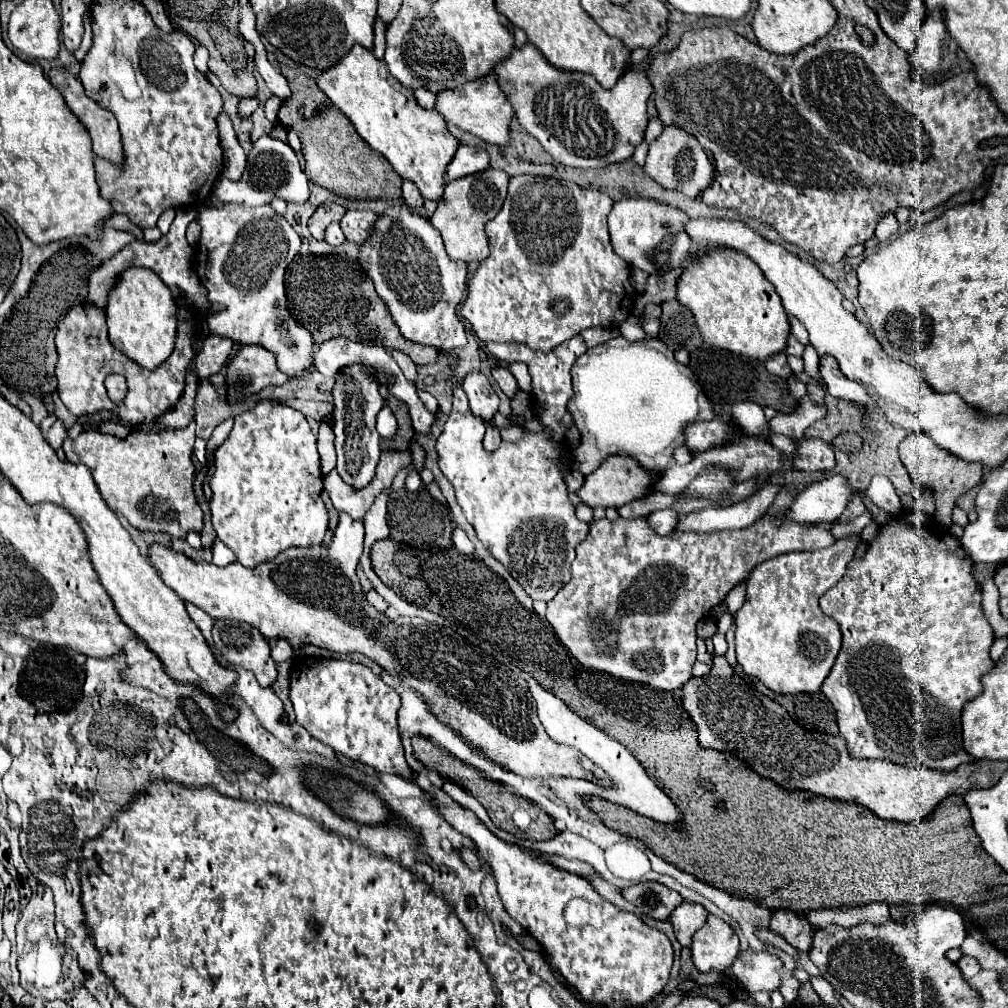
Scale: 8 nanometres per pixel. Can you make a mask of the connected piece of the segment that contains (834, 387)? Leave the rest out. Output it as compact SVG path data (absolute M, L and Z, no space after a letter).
M830 355L820 357L820 375L822 375L830 395L834 395L838 399L854 401L854 403L862 405L866 409L866 413L870 413L876 407L876 403L870 397L866 397L866 391L862 385L846 379L846 375L842 375L838 361L834 357L830 357Z

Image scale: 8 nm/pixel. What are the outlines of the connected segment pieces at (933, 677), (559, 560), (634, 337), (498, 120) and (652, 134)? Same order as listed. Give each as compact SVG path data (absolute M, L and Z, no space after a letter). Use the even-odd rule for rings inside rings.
M922 511L898 513L886 527L880 527L878 537L868 545L866 555L862 559L852 559L846 567L844 577L820 597L820 609L828 617L832 617L840 625L840 631L842 631L842 649L838 653L838 659L836 659L830 675L826 677L826 683L822 685L822 693L828 697L828 701L836 709L838 729L848 743L850 757L886 759L890 763L904 765L904 767L920 767L922 765L922 767L928 767L934 771L952 771L958 765L972 759L962 747L960 713L962 713L962 707L982 691L980 675L994 667L994 661L990 659L990 651L988 651L994 641L994 633L980 607L980 587L972 577L972 559L962 551L958 539L950 537L950 531L946 527L932 521L932 517L930 515L926 517L926 513L922 513Z
M456 385L454 387L454 407L448 415L442 435L436 441L436 449L440 455L440 471L454 485L458 505L462 507L468 523L474 527L478 539L490 551L490 555L496 561L500 561L506 569L510 569L516 581L528 581L520 585L532 599L550 601L558 593L558 589L570 581L570 565L576 557L574 549L578 543L586 539L586 533L588 533L588 523L580 521L574 515L574 505L568 499L566 483L560 473L560 467L570 463L568 453L558 453L554 445L548 443L544 433L538 433L538 435L530 433L516 443L502 443L494 453L488 453L482 447L484 433L486 433L486 423L470 415L466 393L462 391L460 385ZM542 551L546 553L552 551L550 555L552 559L548 565L540 563L538 559L538 553Z
M634 315L628 317L626 321L622 321L618 329L620 329L620 335L624 339L628 339L628 341L642 341L642 339L646 339L646 331L642 329L640 319L634 317Z
M494 71L482 79L464 83L456 89L442 91L436 97L436 111L446 119L446 123L452 123L462 131L468 131L486 143L492 143L492 145L510 143L510 125L512 125L514 109L508 95L500 89L500 83Z
M654 115L650 119L650 123L648 123L648 129L646 129L646 137L644 139L650 143L650 141L654 141L660 135L660 131L662 131L662 121L660 121L658 115Z

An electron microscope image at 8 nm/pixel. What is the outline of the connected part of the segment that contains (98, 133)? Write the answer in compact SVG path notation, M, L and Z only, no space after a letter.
M52 69L50 71L50 83L62 93L62 97L66 99L66 105L68 109L78 117L78 121L86 127L86 131L90 133L92 137L92 151L96 157L102 157L106 161L110 161L112 165L116 165L118 169L124 167L124 149L122 149L122 137L120 137L120 131L118 131L118 123L114 119L114 115L110 115L110 111L98 107L98 103L94 103L86 93L84 93L84 87L80 83L80 79L76 75L72 75L68 69Z

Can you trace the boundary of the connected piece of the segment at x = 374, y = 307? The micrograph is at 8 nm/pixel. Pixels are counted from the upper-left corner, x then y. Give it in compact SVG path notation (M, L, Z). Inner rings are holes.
M322 255L314 261L306 261L306 267L296 265L296 261L286 271L286 297L288 311L304 329L312 333L314 343L324 343L330 337L348 337L352 341L362 341L366 345L384 345L388 349L400 349L416 365L436 363L440 353L436 347L424 347L408 341L400 335L398 325L390 319L390 311L382 297L378 297L374 283L362 273L356 259L346 255ZM362 291L362 299L360 293Z

